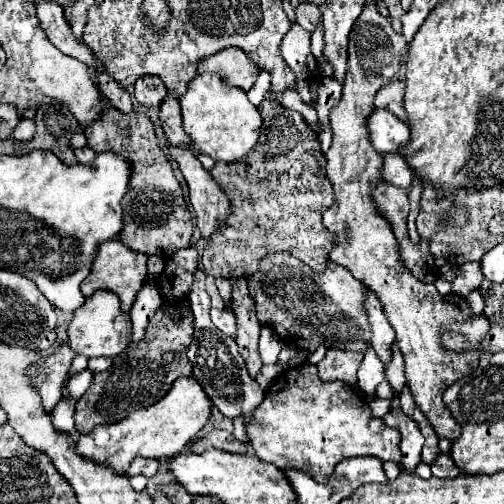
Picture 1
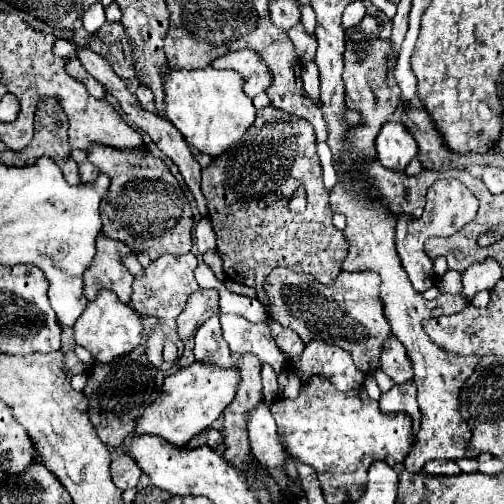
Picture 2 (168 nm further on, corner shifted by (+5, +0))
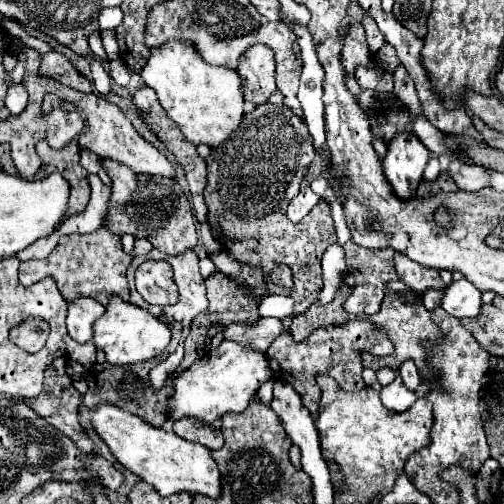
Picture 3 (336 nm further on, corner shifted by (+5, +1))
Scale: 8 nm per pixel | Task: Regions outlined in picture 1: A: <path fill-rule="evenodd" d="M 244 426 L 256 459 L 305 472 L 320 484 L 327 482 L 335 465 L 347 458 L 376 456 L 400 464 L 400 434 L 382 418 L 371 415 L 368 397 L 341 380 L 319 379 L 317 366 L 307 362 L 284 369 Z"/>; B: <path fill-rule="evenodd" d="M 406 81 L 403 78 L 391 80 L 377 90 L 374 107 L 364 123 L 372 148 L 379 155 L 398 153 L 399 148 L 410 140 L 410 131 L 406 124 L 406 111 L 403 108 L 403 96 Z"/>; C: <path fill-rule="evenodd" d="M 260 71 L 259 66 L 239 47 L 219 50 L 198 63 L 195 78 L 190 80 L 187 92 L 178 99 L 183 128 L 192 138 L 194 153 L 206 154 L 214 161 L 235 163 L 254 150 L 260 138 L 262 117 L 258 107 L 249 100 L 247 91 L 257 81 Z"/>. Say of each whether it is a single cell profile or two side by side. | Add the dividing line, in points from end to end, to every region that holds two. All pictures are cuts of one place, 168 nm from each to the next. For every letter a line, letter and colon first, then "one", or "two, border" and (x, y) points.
A: one
B: two, border (374, 107), (380, 106), (388, 109), (405, 121)
C: two, border (196, 75), (204, 72), (215, 73), (224, 83), (242, 87), (246, 91)

